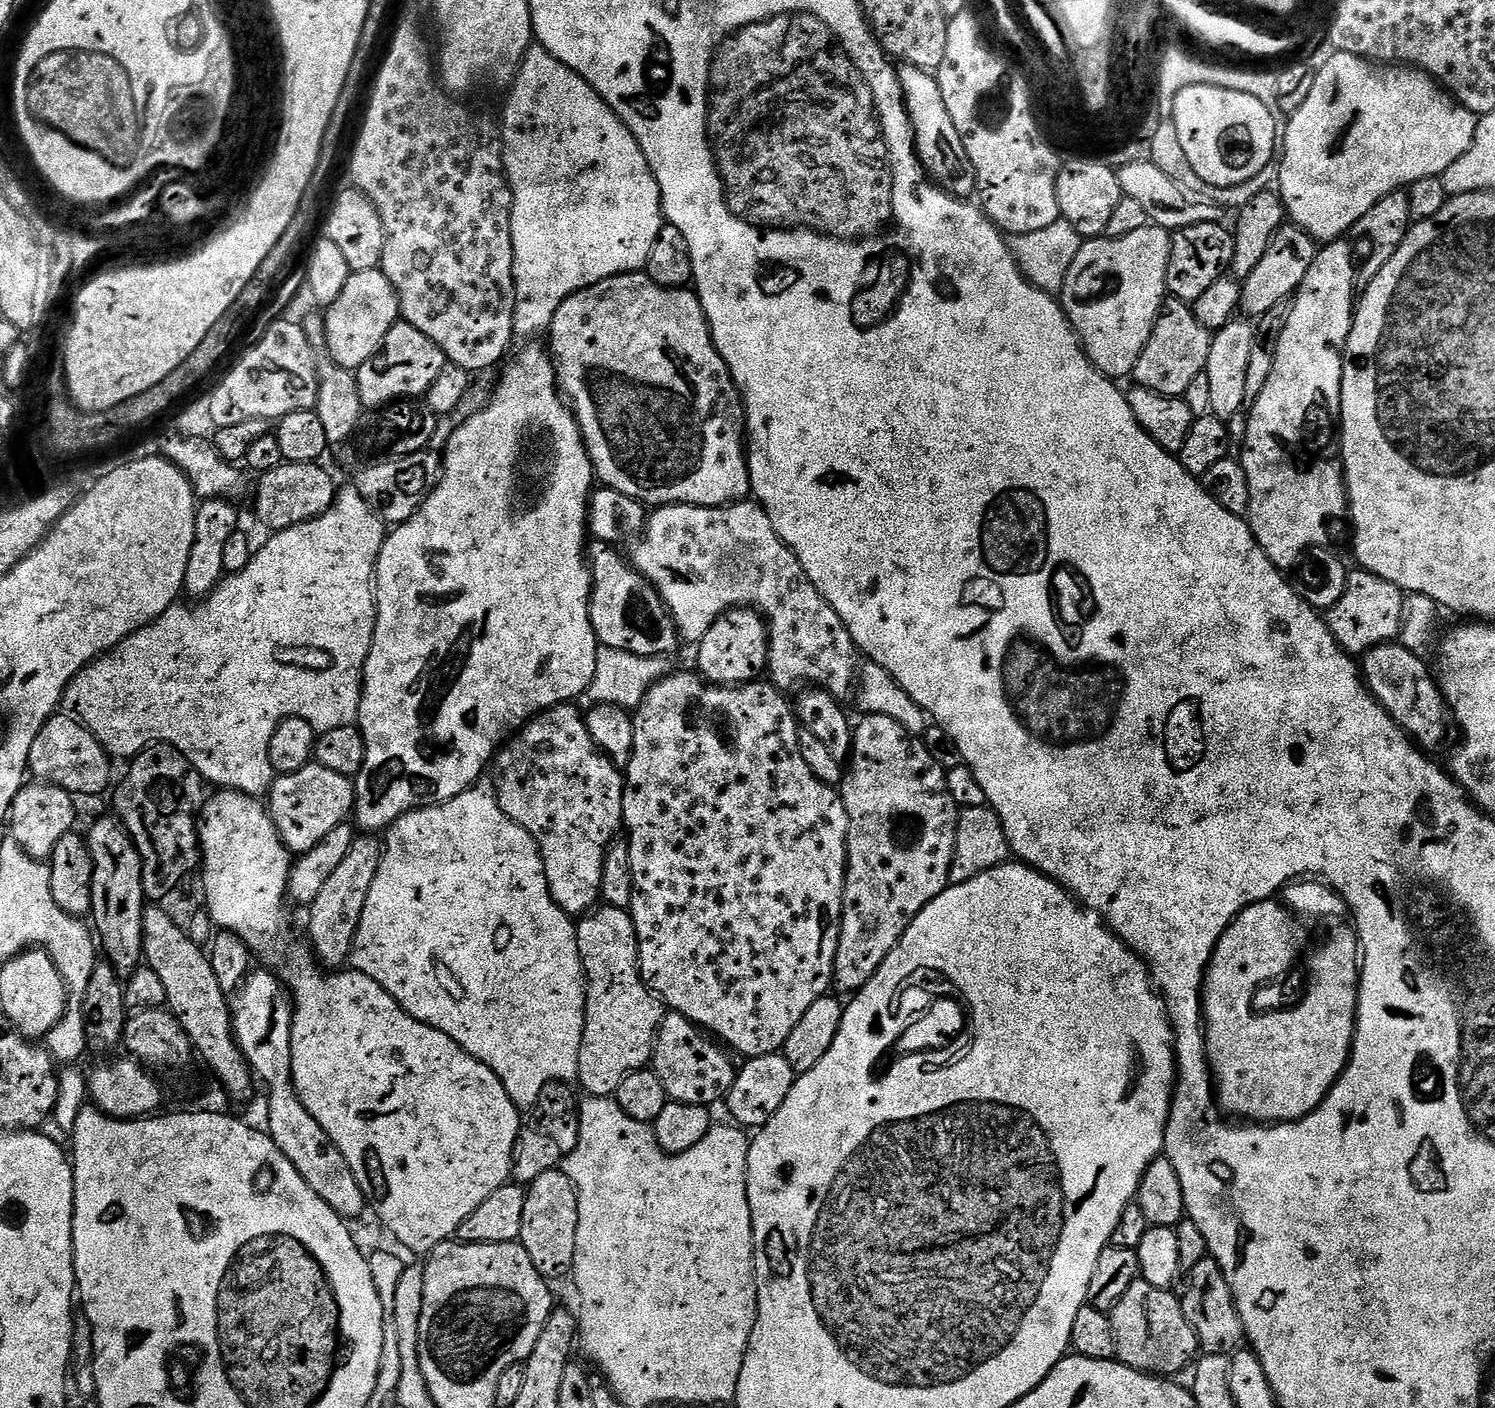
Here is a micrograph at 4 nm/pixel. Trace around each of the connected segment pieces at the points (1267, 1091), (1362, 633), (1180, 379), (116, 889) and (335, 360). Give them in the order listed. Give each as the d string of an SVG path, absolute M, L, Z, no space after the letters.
M1275 899L1251 904L1222 934L1208 963L1202 993L1204 1042L1218 1107L1225 1117L1265 1126L1291 1124L1293 1120L1306 1118L1322 1106L1326 1094L1348 1065L1356 1027L1356 995L1360 993L1358 936L1355 931L1334 933L1313 954L1308 964L1308 989L1304 992L1304 1001L1293 1012L1268 1010L1263 1013L1265 1016L1256 1016L1252 1009L1252 999L1257 999L1261 987L1276 982L1279 976L1286 975L1295 966L1300 956L1299 923L1301 921Z
M1349 571L1346 594L1333 608L1327 609L1328 628L1334 634L1338 646L1353 658L1363 657L1374 647L1400 640L1406 615L1406 593L1394 582L1378 578L1373 572Z
M1168 298L1152 328L1150 338L1134 366L1131 379L1139 387L1154 390L1163 396L1183 397L1194 378L1205 375L1210 358L1213 333L1198 322L1192 304L1187 300Z
M111 819L98 821L86 832L94 866L90 920L103 955L104 952L108 955L105 956L107 963L111 964L121 978L127 978L133 976L142 964L146 897L142 862L136 845L132 843L132 837L119 819Z
M375 268L374 270L362 270L361 272L351 273L346 286L338 289L333 296L336 297L333 298L328 312L325 311L323 313L324 348L326 352L332 355L329 356L331 363L349 370L361 368L367 360L374 358L374 354L382 346L386 334L390 334L390 330L401 319L400 303L396 297L396 291L394 286L390 286L386 274L381 272L379 268Z

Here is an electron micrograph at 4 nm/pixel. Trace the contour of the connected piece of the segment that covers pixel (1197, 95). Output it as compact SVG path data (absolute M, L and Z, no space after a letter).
M1209 84L1185 86L1177 94L1173 102L1171 119L1178 130L1178 142L1182 142L1182 154L1186 154L1186 162L1190 162L1194 174L1198 174L1202 182L1215 188L1233 188L1250 182L1266 165L1273 163L1278 152L1278 128L1276 132L1276 120L1272 117L1273 109L1268 109L1264 104L1267 103L1254 94L1226 90Z

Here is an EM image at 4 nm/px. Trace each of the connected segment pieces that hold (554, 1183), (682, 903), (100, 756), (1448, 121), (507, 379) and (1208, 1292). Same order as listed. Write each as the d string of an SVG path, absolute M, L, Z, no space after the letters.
M553 1170L534 1178L532 1184L526 1188L526 1210L522 1210L522 1234L519 1244L530 1254L530 1262L534 1262L534 1270L542 1274L545 1280L555 1282L563 1276L567 1277L572 1271L574 1262L574 1242L578 1234L578 1198L576 1188L570 1178L562 1170Z
M676 670L656 683L646 694L646 698L641 702L640 707L635 709L632 721L634 726L634 750L624 777L623 827L626 832L628 828L626 845L633 876L633 896L630 911L636 927L636 945L640 951L640 976L648 987L648 991L659 997L671 1011L682 1013L687 1020L699 1026L705 1033L711 1034L713 1037L721 1036L721 1038L716 1038L723 1041L733 1053L741 1052L741 1057L744 1058L765 1056L771 1052L780 1052L783 1049L786 1038L790 1038L790 1030L794 1030L794 1026L798 1026L802 1014L806 1014L806 1010L810 1010L810 1006L814 1006L814 1002L818 1002L818 998L829 995L830 989L833 987L834 958L838 954L840 919L842 918L842 902L844 901L844 871L848 869L848 811L839 791L833 785L824 784L818 778L814 778L814 774L810 774L810 766L806 766L806 758L802 758L800 728L793 705L790 700L784 697L787 695L781 689L768 682L753 682L739 686L717 686L709 684L703 676L695 671L692 672Z
M57 714L50 717L38 730L34 746L30 746L28 772L37 781L56 784L62 790L80 796L96 796L108 788L108 779L112 776L112 764L108 752L94 738L91 730L84 727L74 716Z
M1336 52L1330 62L1326 62L1321 69L1317 70L1317 78L1306 102L1298 107L1296 113L1289 115L1288 129L1282 132L1282 155L1278 160L1280 178L1278 181L1278 195L1284 201L1284 211L1287 219L1297 228L1307 232L1317 242L1331 242L1341 239L1345 234L1351 233L1356 224L1370 209L1382 198L1386 198L1391 192L1399 192L1407 189L1414 182L1418 182L1427 176L1443 177L1443 174L1450 165L1458 162L1466 150L1474 142L1474 134L1478 117L1475 112L1463 108L1460 103L1452 99L1447 91L1437 81L1433 80L1426 72L1411 66L1381 66L1379 63L1364 60L1361 56Z
M524 348L516 356L516 361L504 372L504 377L500 380L500 385L496 388L496 393L492 396L492 401L485 406L481 412L476 412L465 424L460 424L452 432L452 437L448 440L448 445L442 448L442 471L440 480L436 484L436 489L422 502L422 506L405 524L395 525L385 535L384 545L378 554L376 563L376 625L374 626L374 638L368 651L368 657L364 663L364 683L360 689L360 714L358 717L358 727L366 742L366 762L364 769L354 777L354 787L356 789L356 803L354 805L355 823L361 824L363 831L368 834L380 834L392 827L398 818L402 818L406 813L418 808L428 808L431 804L441 804L447 800L458 798L466 789L473 787L476 780L484 772L484 767L493 763L494 757L500 751L502 745L517 730L524 727L533 716L539 716L548 708L553 708L555 704L567 704L579 701L581 694L590 686L590 678L594 678L594 666L596 665L596 649L598 641L596 632L592 629L592 619L590 618L590 602L592 601L592 570L589 561L586 559L586 544L584 539L589 539L588 530L588 501L592 499L594 491L594 473L592 471L592 459L588 457L588 447L584 444L584 439L580 433L580 423L576 421L576 413L566 403L561 389L558 387L556 370L552 363L552 357L547 351L540 348Z
M1206 1258L1194 1266L1190 1274L1192 1280L1188 1289L1182 1292L1182 1303L1186 1322L1196 1335L1196 1343L1203 1355L1224 1355L1231 1357L1245 1343L1242 1318L1238 1314L1238 1306L1234 1302L1234 1294L1230 1294L1230 1286L1226 1282L1226 1274L1218 1266L1218 1262Z

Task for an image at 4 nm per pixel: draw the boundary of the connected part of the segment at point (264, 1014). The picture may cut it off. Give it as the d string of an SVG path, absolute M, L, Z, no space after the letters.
M253 971L236 989L230 1000L230 1011L236 1045L239 1046L241 1054L251 1066L253 1073L259 1079L261 1076L268 1083L266 1131L278 1146L278 1150L282 1150L282 1154L286 1154L286 1158L290 1158L294 1170L298 1170L298 1174L302 1174L306 1186L310 1186L310 1190L314 1190L314 1194L318 1194L318 1198L322 1198L322 1202L329 1204L339 1216L344 1217L345 1221L353 1222L352 1220L358 1219L363 1214L364 1208L366 1212L364 1192L358 1186L346 1158L342 1158L338 1146L334 1146L334 1142L330 1142L326 1130L322 1130L322 1126L318 1126L318 1122L314 1122L314 1114L310 1114L306 1110L306 1106L302 1106L296 1093L296 1087L292 1084L292 1005L289 993L273 973L272 977L268 972L255 972Z

